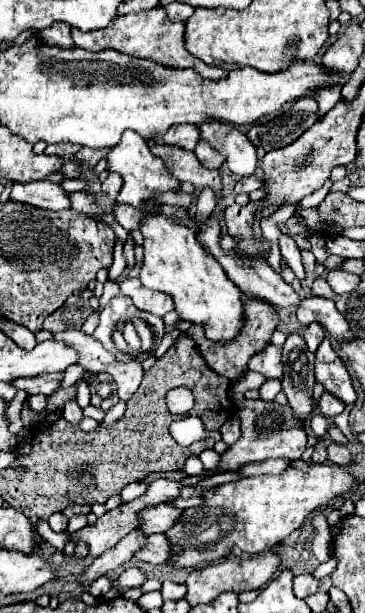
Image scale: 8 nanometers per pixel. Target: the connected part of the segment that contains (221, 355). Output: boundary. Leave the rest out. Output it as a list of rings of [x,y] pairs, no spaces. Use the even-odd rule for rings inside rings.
[[[243,297],[243,303],[245,303],[245,325],[243,325],[241,333],[233,341],[229,341],[229,343],[213,343],[213,341],[205,339],[205,333],[203,333],[203,329],[199,325],[189,327],[189,331],[187,331],[187,335],[193,339],[197,351],[203,355],[205,363],[211,369],[215,369],[219,375],[223,375],[225,379],[229,379],[231,383],[239,381],[245,375],[245,371],[247,371],[249,359],[255,353],[259,353],[263,347],[269,345],[271,333],[273,333],[273,329],[279,323],[279,315],[277,315],[277,311],[271,305],[261,303],[259,299],[249,299],[249,297]]]

